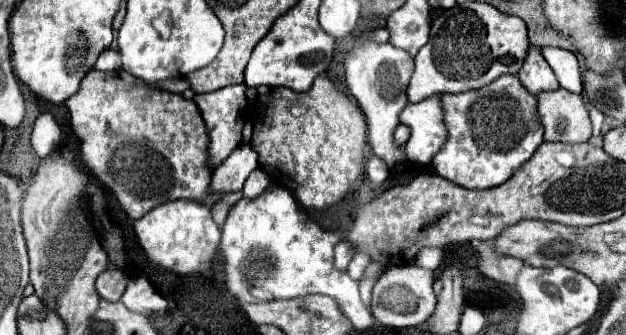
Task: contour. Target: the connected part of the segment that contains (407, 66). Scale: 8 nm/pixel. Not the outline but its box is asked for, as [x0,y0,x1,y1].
[345,41,413,169]

